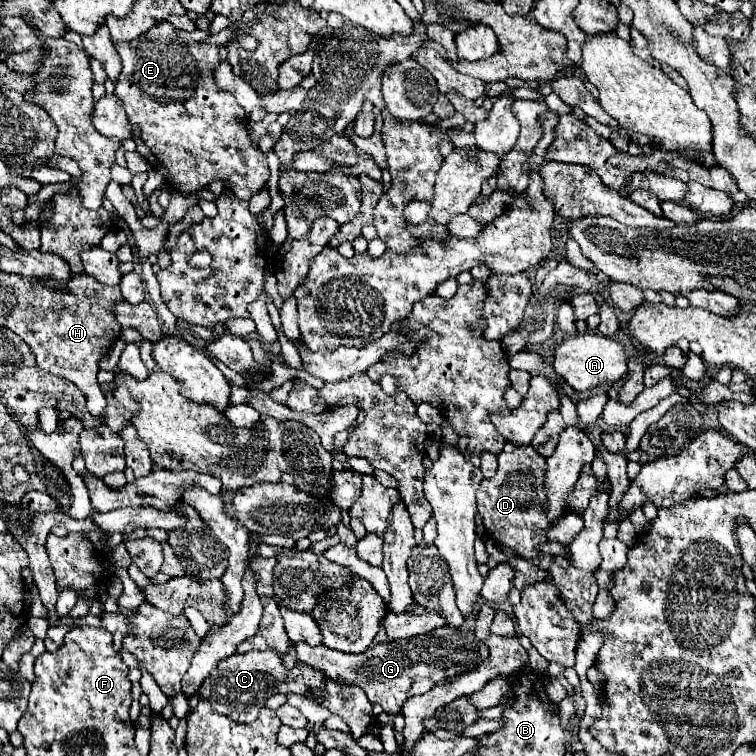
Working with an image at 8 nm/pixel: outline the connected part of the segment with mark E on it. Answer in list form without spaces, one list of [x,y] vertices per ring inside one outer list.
[[[168,22],[156,24],[132,42],[116,42],[114,46],[122,58],[122,74],[116,84],[116,94],[126,108],[136,152],[142,154],[174,190],[192,194],[214,180],[222,182],[224,188],[240,200],[250,200],[252,194],[262,190],[270,170],[264,154],[258,146],[254,146],[248,134],[248,118],[244,108],[236,102],[236,98],[232,98],[232,94],[220,90],[212,78],[212,72],[220,62],[220,46],[184,42],[178,38],[176,28]]]

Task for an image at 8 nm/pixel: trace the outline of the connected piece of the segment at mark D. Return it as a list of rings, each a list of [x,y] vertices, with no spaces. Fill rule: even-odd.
[[[506,444],[498,456],[496,476],[492,480],[482,480],[480,490],[478,490],[478,514],[482,516],[482,524],[484,524],[488,538],[492,538],[504,546],[510,546],[516,554],[520,554],[528,562],[532,562],[532,558],[540,556],[536,546],[548,542],[546,532],[552,528],[552,524],[548,522],[548,518],[544,514],[544,502],[546,502],[546,498],[544,498],[544,462],[546,460],[542,456],[538,456],[532,446]]]

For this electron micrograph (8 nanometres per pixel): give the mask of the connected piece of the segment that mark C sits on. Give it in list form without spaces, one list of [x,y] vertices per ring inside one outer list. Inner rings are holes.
[[[266,650],[266,652],[246,652],[246,654],[232,654],[230,658],[222,660],[214,672],[210,672],[210,676],[206,678],[206,682],[200,686],[200,698],[208,698],[210,706],[232,718],[234,722],[240,722],[240,724],[250,724],[252,720],[256,720],[256,710],[262,710],[264,702],[282,692],[282,694],[288,694],[288,692],[294,692],[294,694],[300,694],[300,696],[306,696],[308,700],[310,698],[310,690],[316,692],[314,696],[314,702],[318,704],[318,700],[322,698],[322,690],[324,690],[324,674],[320,674],[318,670],[310,668],[310,666],[304,666],[304,664],[296,664],[294,668],[286,670],[282,666],[282,658],[280,654],[272,652],[272,650]]]

